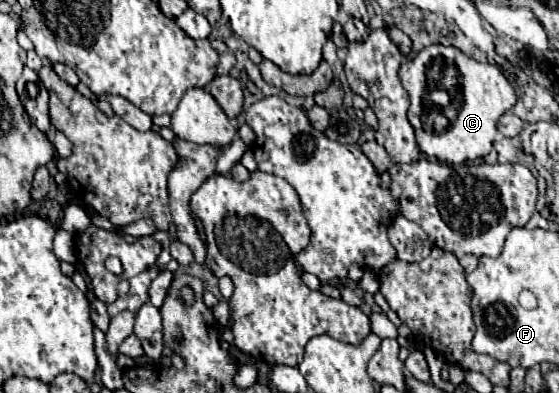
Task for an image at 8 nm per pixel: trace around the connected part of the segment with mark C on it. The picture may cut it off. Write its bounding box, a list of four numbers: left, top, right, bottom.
[399,45,517,163]

